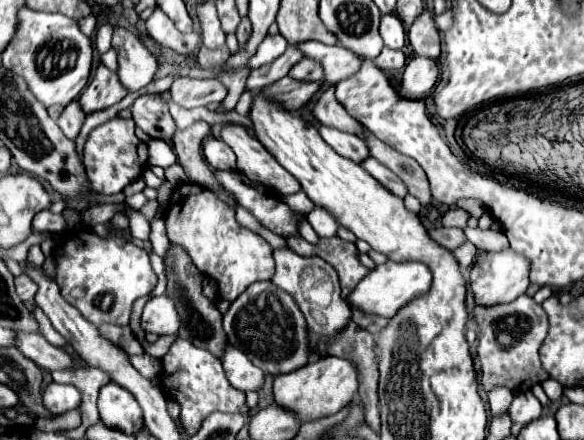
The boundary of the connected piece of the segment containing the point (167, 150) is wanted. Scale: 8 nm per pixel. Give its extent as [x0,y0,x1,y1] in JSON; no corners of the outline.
[149,139,177,169]

